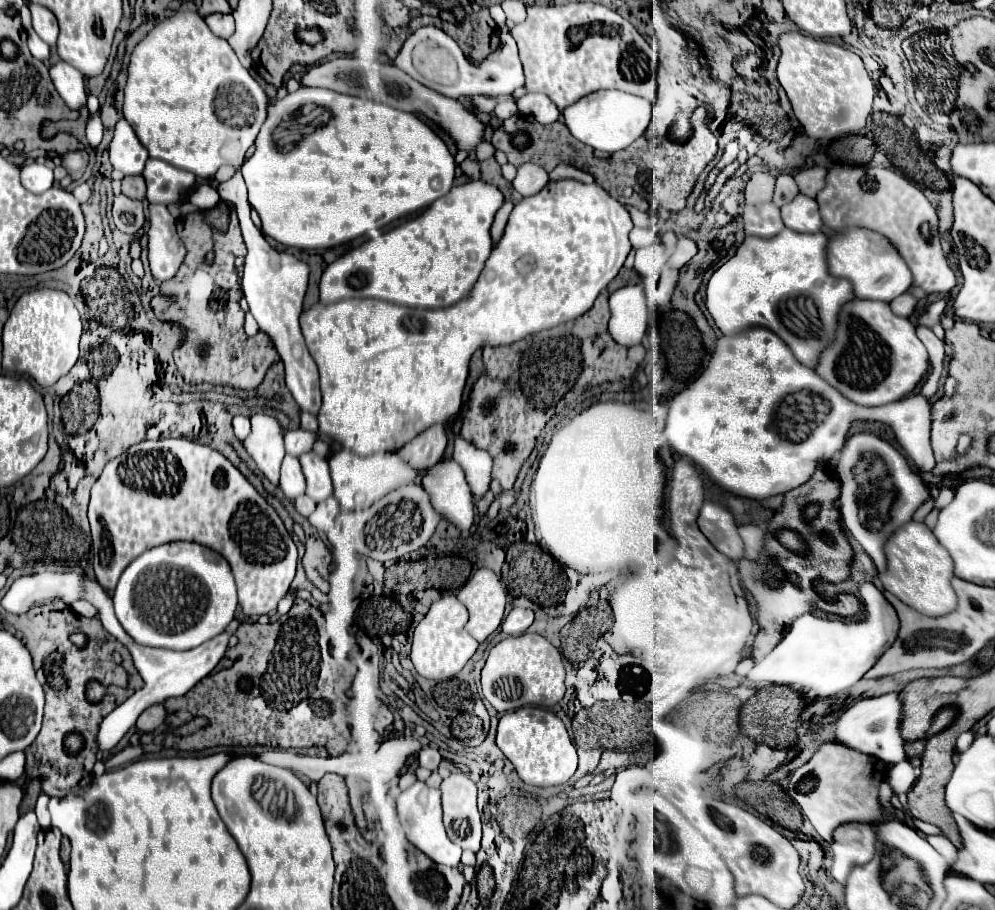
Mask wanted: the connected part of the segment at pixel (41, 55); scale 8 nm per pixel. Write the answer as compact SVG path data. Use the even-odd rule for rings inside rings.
M32 29L28 31L28 47L30 47L30 53L40 61L46 61L50 57L50 47Z

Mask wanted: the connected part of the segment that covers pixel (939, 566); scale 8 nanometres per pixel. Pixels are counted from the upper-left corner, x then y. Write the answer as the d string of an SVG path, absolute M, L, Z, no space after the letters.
M908 521L898 527L884 543L884 555L888 569L878 573L884 591L890 591L902 603L928 617L940 617L956 607L956 595L950 585L950 579L954 577L952 557L924 523Z

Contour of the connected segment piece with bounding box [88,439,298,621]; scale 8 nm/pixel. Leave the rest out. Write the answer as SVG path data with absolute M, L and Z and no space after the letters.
M188 439L142 441L112 459L92 487L88 519L92 527L96 581L108 591L116 587L122 571L144 551L172 541L194 541L214 549L230 563L242 613L256 621L260 615L276 611L296 573L296 545L276 511L224 455Z

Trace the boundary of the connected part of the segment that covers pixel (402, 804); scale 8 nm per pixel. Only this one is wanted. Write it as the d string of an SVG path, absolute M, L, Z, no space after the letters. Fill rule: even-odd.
M416 781L416 785L408 787L406 791L402 791L396 799L398 803L398 817L400 817L400 825L402 829L408 833L410 843L414 843L422 853L426 853L432 861L442 863L442 865L452 865L456 867L460 863L460 855L462 849L458 845L454 845L442 825L442 807L440 807L440 789L432 789L428 787L424 781Z

